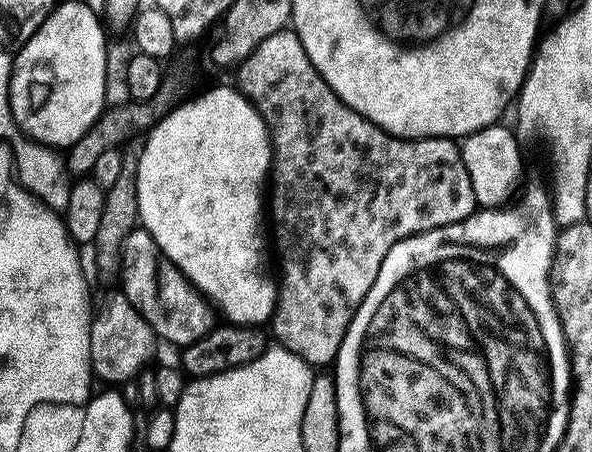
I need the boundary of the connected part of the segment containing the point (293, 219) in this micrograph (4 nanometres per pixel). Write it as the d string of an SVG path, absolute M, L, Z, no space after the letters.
M285 29L266 37L262 45L258 45L239 64L240 94L252 103L252 106L264 119L272 141L272 169L270 172L270 223L276 226L276 235L280 240L276 243L276 251L280 254L280 275L278 274L278 300L276 314L270 321L271 334L276 334L275 342L290 353L297 355L313 368L319 369L323 363L331 364L336 358L338 349L346 337L346 329L354 317L354 313L362 305L366 293L370 293L370 285L378 277L378 269L382 269L382 261L386 253L400 239L408 239L411 235L420 235L424 231L432 231L436 227L445 227L451 223L461 223L464 218L477 210L474 189L470 185L470 173L466 173L466 165L460 156L459 146L448 137L429 137L426 139L402 139L388 134L380 127L375 127L370 120L362 117L354 109L350 109L332 91L332 86L318 73L318 69L310 61L302 41L295 30Z

